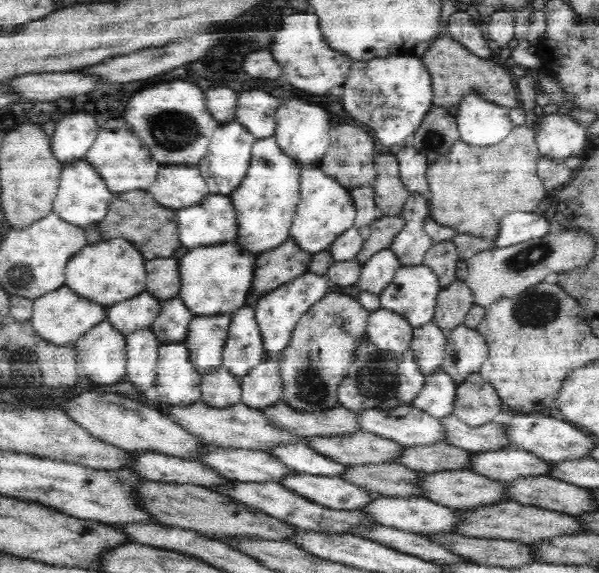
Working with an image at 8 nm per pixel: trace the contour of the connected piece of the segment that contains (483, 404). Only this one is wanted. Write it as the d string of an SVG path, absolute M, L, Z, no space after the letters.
M479 373L466 377L456 389L453 415L470 426L480 426L492 422L501 414L502 401L492 385Z

